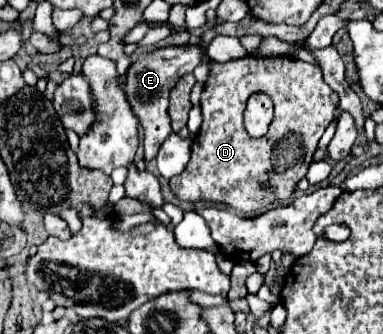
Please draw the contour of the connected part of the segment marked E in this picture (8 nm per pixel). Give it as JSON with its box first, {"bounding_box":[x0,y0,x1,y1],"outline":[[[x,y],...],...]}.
{"bounding_box":[123,47,201,161],"outline":[[[165,47],[153,53],[143,53],[137,57],[133,67],[127,73],[127,81],[123,83],[123,89],[127,93],[127,99],[139,117],[143,129],[145,129],[145,161],[151,161],[157,157],[157,151],[161,143],[171,135],[171,119],[167,113],[169,107],[169,93],[173,85],[187,73],[191,73],[201,61],[201,47]]]}

